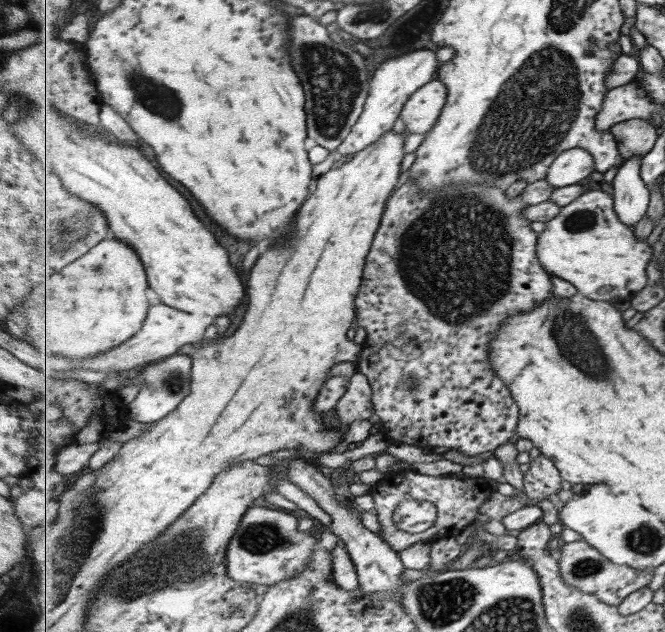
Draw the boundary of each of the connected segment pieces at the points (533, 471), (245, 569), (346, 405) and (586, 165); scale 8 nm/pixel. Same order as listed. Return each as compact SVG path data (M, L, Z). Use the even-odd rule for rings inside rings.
M540 454L532 459L529 469L524 476L527 484L527 493L530 500L549 500L549 496L561 492L563 478L560 470L550 458Z
M251 507L230 542L229 554L226 556L230 577L243 584L273 587L305 572L314 558L317 538L313 537L312 531L297 531L297 526L299 519L291 514Z
M357 372L351 377L350 387L338 402L336 412L344 427L355 420L369 420L373 416L373 389L368 376Z
M570 148L555 159L546 179L559 189L587 177L598 177L595 157L586 148Z

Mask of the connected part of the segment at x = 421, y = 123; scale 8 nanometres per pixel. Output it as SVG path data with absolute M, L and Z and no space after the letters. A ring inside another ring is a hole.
M439 78L423 86L408 101L402 115L409 133L428 134L436 127L443 109L446 107L449 88Z

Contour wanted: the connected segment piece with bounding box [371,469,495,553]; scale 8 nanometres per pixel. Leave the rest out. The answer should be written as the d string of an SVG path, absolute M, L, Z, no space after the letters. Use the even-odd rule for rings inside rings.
M403 470L392 472L385 475L374 487L371 488L376 508L375 513L382 529L379 534L386 540L398 553L406 548L412 547L421 541L434 541L441 536L457 536L463 539L468 532L469 527L480 513L480 508L488 502L490 495L494 493L490 488L489 482L482 477L467 477L463 472L451 476L428 476L420 474L415 470ZM404 500L427 500L433 502L438 508L438 517L435 524L422 533L411 534L398 527L395 522L394 514L398 510L399 503Z

